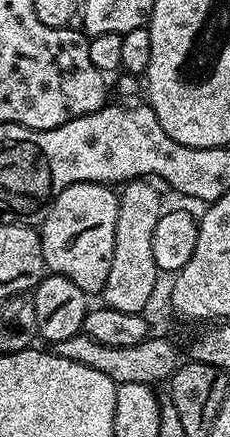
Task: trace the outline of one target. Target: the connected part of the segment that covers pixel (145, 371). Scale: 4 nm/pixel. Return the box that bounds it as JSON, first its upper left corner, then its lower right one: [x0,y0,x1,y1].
[53,334,180,386]

